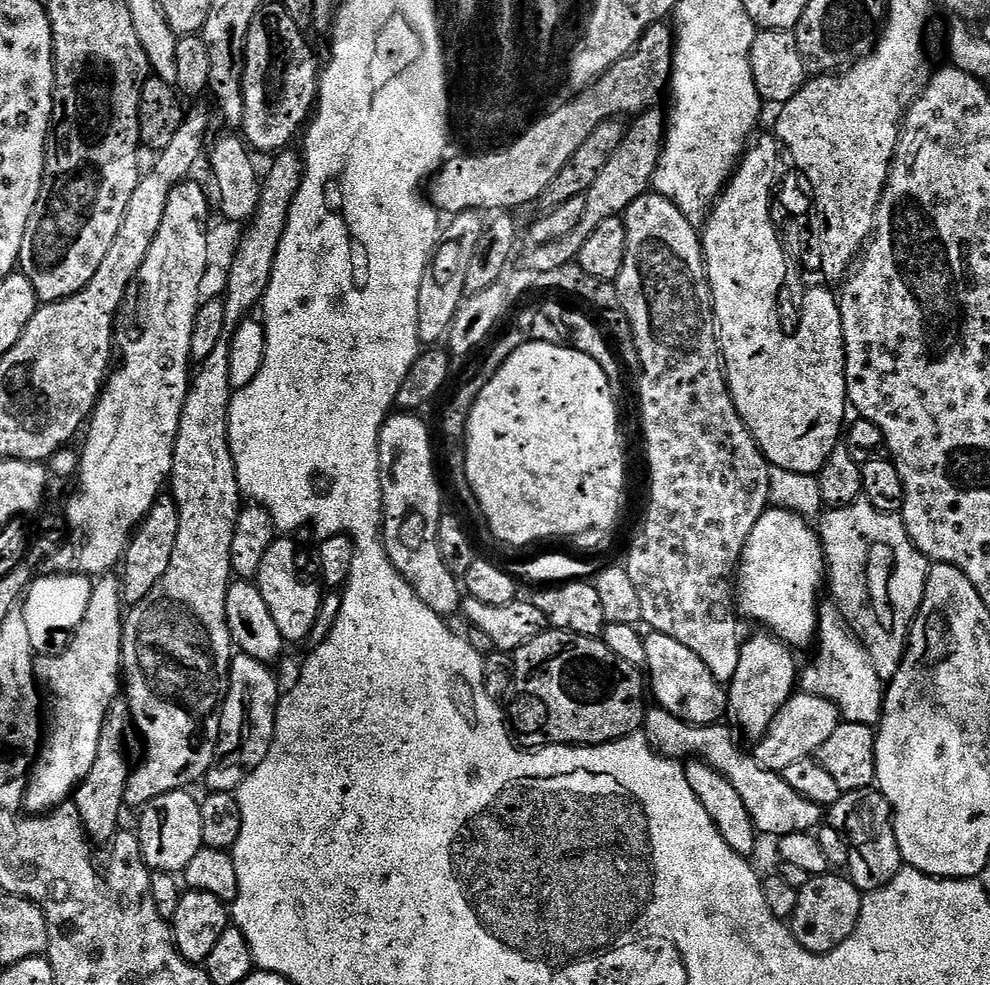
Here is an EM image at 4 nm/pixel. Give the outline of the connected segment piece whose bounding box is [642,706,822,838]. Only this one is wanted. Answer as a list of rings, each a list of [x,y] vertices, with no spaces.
[[[652,706],[645,711],[642,731],[644,737],[652,743],[653,748],[660,755],[677,762],[699,758],[725,776],[734,786],[734,790],[738,790],[742,802],[746,802],[746,810],[750,810],[750,818],[754,822],[757,833],[764,835],[765,832],[768,836],[779,838],[786,834],[812,832],[819,829],[822,824],[821,805],[802,798],[802,794],[798,794],[798,790],[788,785],[781,773],[766,770],[749,753],[747,756],[732,741],[733,729],[724,727],[723,723],[688,724],[666,709]]]

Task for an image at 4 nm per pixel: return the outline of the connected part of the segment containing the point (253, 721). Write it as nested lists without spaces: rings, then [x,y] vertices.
[[[241,652],[232,659],[228,690],[220,710],[220,740],[206,777],[212,792],[235,793],[240,783],[264,761],[266,754],[270,754],[280,697],[280,689],[270,671],[269,665]]]

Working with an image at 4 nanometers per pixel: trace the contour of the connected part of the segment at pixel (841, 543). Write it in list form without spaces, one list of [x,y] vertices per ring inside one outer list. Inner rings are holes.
[[[861,498],[845,508],[828,508],[818,523],[820,544],[824,547],[826,584],[832,587],[831,599],[840,607],[842,614],[851,624],[860,641],[866,646],[878,670],[878,678],[890,681],[898,674],[898,666],[904,661],[904,650],[908,647],[908,634],[916,612],[924,597],[924,587],[930,561],[912,544],[899,515],[891,516],[874,510],[867,500]]]

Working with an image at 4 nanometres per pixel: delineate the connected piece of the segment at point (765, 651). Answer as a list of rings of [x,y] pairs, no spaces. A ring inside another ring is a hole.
[[[764,632],[767,634],[758,634],[754,637],[752,637],[749,641],[748,639],[741,645],[740,648],[740,654],[739,654],[739,662],[738,662],[738,668],[735,671],[734,678],[732,679],[731,683],[727,687],[727,693],[728,693],[728,710],[727,715],[729,717],[733,716],[734,719],[736,719],[735,727],[739,729],[741,728],[742,731],[745,732],[746,735],[749,736],[750,740],[752,742],[760,740],[764,735],[766,734],[766,730],[770,725],[772,725],[772,720],[774,718],[778,718],[778,714],[780,713],[780,710],[782,706],[786,704],[786,702],[789,700],[789,698],[795,693],[797,682],[799,681],[800,677],[800,666],[797,666],[796,664],[796,658],[794,655],[795,651],[793,650],[791,645],[788,645],[782,640],[778,640],[774,635],[768,632]]]

